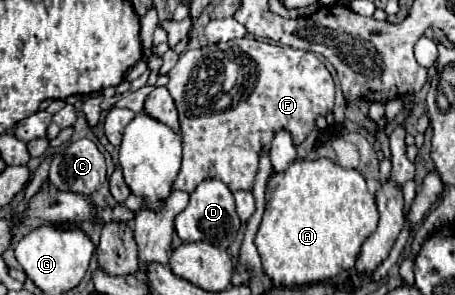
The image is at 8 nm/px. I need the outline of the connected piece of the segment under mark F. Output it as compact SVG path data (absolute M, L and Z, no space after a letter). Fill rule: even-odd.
M238 38L228 40L226 44L208 44L200 50L186 50L168 74L170 82L166 88L176 102L182 136L182 168L174 182L174 190L194 192L194 188L206 178L222 180L232 192L252 190L260 154L270 148L274 134L278 130L288 130L294 146L298 146L314 130L316 118L326 116L334 108L332 74L314 52L276 46L254 38ZM230 64L236 64L236 74L228 74Z

